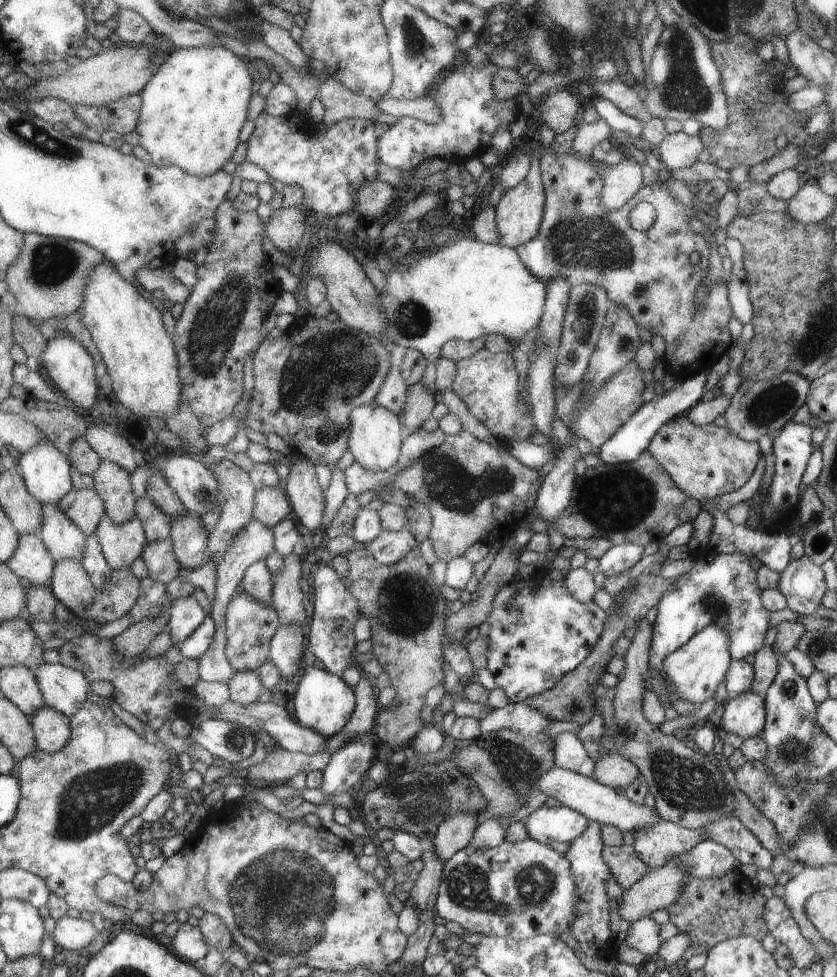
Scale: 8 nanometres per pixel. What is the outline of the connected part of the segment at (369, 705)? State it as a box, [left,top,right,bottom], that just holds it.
[324,676,378,755]

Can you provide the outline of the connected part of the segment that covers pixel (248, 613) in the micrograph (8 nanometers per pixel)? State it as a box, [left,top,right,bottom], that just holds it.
[226,589,279,671]

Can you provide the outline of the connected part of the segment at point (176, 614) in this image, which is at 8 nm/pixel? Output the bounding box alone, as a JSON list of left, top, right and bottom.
[167,597,206,645]

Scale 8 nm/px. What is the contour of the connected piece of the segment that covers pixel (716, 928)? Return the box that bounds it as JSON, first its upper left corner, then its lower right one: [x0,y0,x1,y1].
[668,870,769,950]

